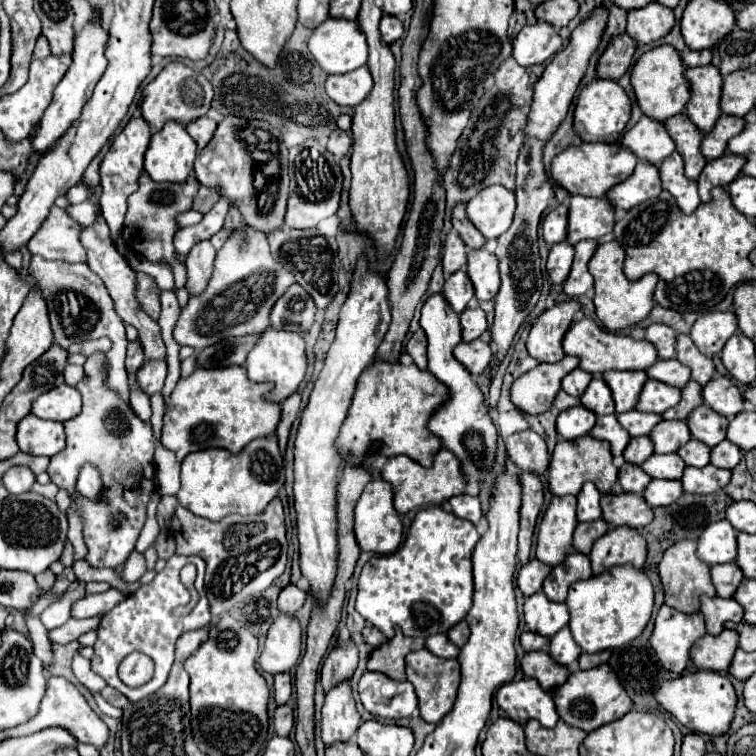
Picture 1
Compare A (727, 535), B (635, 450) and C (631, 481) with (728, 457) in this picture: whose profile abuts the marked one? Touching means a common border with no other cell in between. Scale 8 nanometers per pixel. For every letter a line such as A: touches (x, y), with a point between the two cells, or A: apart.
A: apart
B: apart
C: apart

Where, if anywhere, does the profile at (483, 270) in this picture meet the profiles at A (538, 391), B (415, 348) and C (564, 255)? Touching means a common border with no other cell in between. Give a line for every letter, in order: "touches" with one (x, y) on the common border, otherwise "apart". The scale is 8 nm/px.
A: apart
B: apart
C: apart

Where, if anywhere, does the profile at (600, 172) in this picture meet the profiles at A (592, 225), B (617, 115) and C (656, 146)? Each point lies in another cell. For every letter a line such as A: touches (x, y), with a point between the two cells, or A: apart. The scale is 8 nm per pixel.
A: touches (583, 195)
B: touches (601, 141)
C: touches (630, 150)

